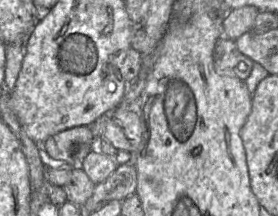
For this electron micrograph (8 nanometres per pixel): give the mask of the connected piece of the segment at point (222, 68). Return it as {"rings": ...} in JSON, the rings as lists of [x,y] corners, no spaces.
{"rings":[[[222,35],[214,46],[213,63],[218,74],[245,81],[252,71],[254,61],[238,49],[235,40]]]}

